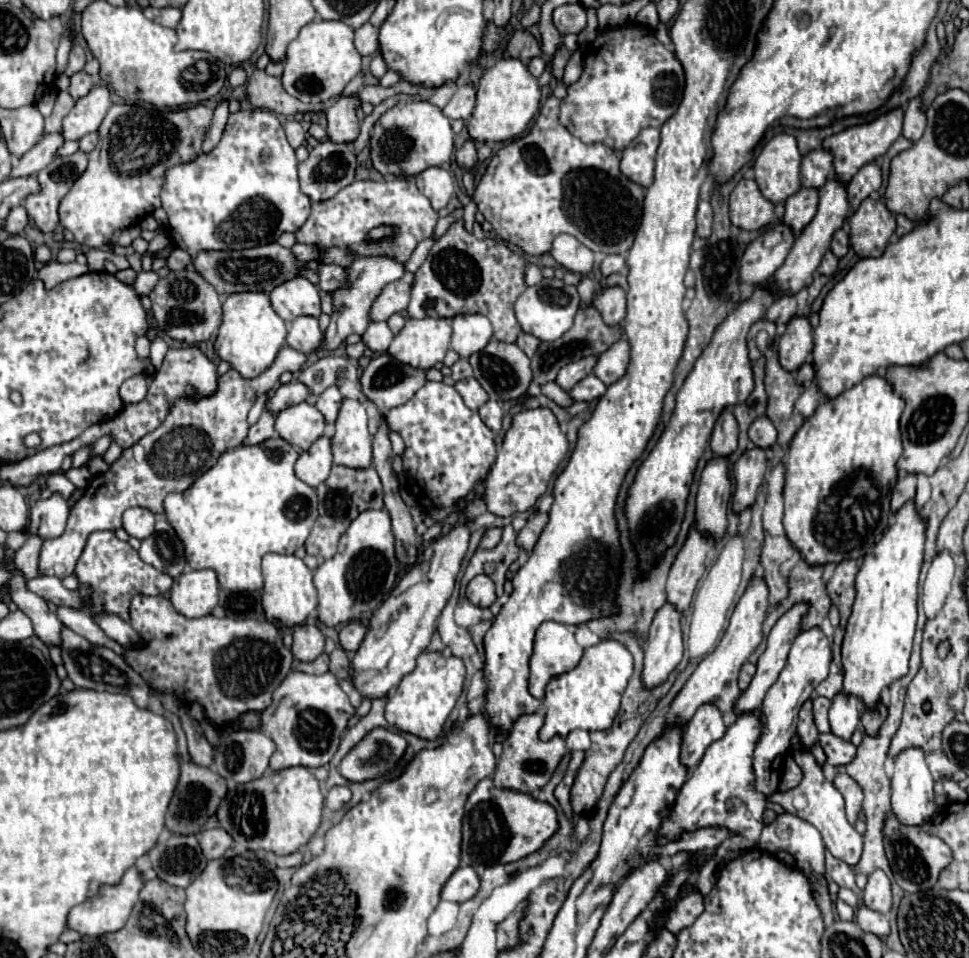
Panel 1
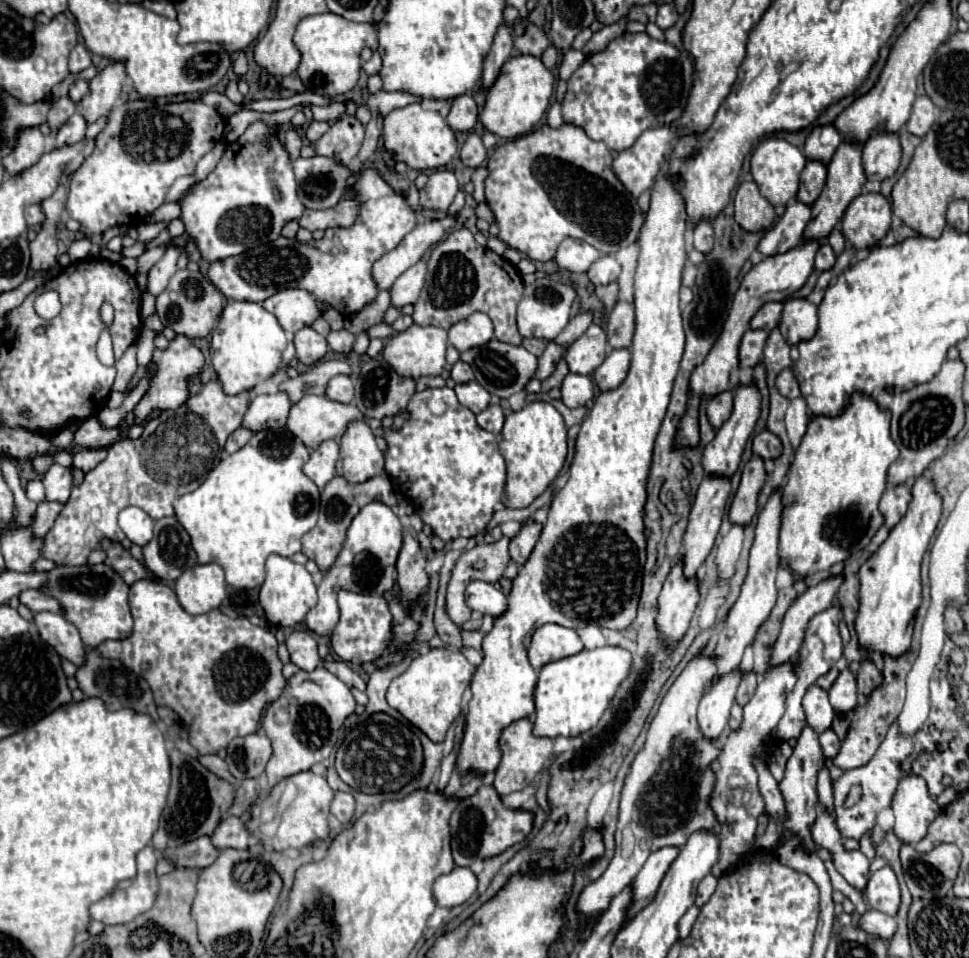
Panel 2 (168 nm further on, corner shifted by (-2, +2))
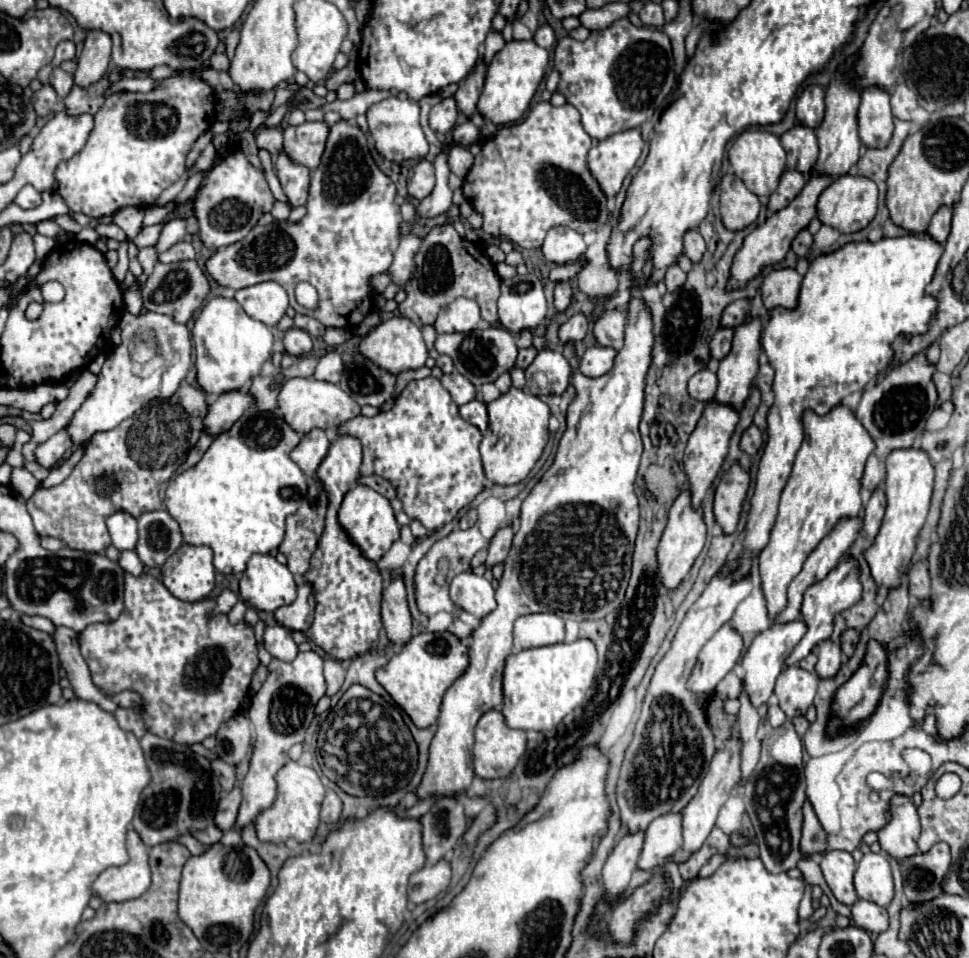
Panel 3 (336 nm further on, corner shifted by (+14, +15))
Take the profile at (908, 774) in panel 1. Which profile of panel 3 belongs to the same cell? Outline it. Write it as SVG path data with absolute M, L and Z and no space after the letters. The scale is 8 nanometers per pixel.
M896 796L892 800L892 818L888 826L878 832L878 842L882 850L894 860L904 860L918 854L916 840L920 836L920 820L912 798Z

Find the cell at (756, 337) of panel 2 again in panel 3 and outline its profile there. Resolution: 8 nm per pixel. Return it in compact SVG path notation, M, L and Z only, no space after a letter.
M720 328L710 340L710 356L722 360L732 348L732 336L734 336L732 328Z

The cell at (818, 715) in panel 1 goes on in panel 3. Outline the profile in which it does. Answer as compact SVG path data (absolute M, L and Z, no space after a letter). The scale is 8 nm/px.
M790 666L778 676L774 694L788 718L806 714L808 706L812 706L812 700L816 696L816 684L818 676L802 670L800 666Z

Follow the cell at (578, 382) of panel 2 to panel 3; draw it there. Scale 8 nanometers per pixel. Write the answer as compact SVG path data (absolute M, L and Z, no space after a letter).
M540 350L534 362L524 370L526 378L532 382L536 372L544 372L546 376L546 388L538 388L544 394L562 394L570 384L570 364L568 360L556 352L556 350Z

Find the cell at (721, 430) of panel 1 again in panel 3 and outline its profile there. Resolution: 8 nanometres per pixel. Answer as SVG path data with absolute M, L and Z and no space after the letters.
M708 368L696 372L690 382L688 382L688 392L692 398L696 400L702 400L702 402L708 402L708 400L714 400L714 394L716 394L716 388L718 388L718 378L714 372L710 372Z

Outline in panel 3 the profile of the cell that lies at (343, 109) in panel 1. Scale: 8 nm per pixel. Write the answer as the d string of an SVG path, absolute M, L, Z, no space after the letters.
M312 122L302 126L288 126L284 130L284 152L296 164L316 170L320 164L328 138L328 126L324 122Z

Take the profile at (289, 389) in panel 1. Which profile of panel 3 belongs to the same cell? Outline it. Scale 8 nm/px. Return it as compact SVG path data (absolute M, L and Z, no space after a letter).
M240 390L226 392L226 394L218 396L218 400L208 406L208 414L202 420L204 432L210 436L218 436L222 432L228 432L228 428L248 408L254 408L254 398L250 394L242 394Z

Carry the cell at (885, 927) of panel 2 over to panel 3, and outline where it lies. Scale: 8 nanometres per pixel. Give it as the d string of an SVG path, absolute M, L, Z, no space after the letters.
M858 900L852 906L852 920L854 920L854 926L858 926L866 932L880 934L888 928L886 908L880 908L878 904L872 904L868 900Z

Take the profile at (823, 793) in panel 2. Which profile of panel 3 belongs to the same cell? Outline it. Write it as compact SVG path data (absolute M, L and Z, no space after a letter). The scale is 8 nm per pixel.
M810 802L804 804L804 828L802 828L802 840L800 840L800 852L804 858L814 854L824 854L828 848L826 844L826 832L822 830Z

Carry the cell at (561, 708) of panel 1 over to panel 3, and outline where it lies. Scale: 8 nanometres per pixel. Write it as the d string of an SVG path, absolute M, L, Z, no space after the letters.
M582 638L572 644L552 644L542 648L510 654L502 678L502 716L510 728L518 730L552 730L560 720L582 704L586 690L596 674L596 646Z

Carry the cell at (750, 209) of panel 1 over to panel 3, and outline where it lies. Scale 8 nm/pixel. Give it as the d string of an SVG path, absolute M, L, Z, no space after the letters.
M726 174L720 182L720 218L728 230L744 230L760 212L760 200L738 176Z

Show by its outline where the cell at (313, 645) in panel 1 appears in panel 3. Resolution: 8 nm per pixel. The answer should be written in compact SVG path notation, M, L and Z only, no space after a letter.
M278 624L266 626L264 632L264 648L272 654L272 658L278 658L282 662L292 662L298 654L298 646L292 640L290 632Z

